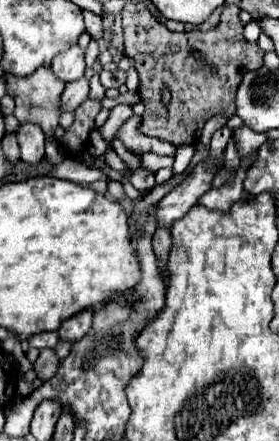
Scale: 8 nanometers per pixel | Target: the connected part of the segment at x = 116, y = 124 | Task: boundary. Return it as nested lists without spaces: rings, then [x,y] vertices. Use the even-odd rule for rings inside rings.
[[[120,103],[120,105],[116,105],[116,107],[110,111],[108,121],[98,129],[106,143],[110,143],[110,141],[114,139],[114,133],[118,133],[118,129],[126,123],[126,119],[128,119],[130,115],[132,115],[132,107],[126,105],[126,103]]]

